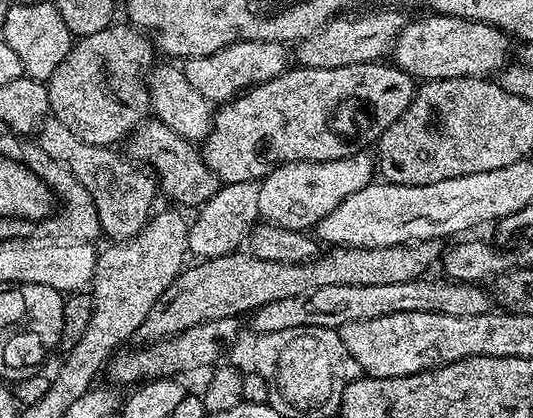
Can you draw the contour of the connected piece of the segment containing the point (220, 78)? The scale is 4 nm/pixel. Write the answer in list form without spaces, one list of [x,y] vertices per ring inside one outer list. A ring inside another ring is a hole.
[[[245,40],[229,44],[210,54],[208,58],[186,59],[185,71],[189,82],[201,92],[201,96],[212,104],[226,104],[252,87],[273,80],[288,66],[289,50],[284,43]]]

